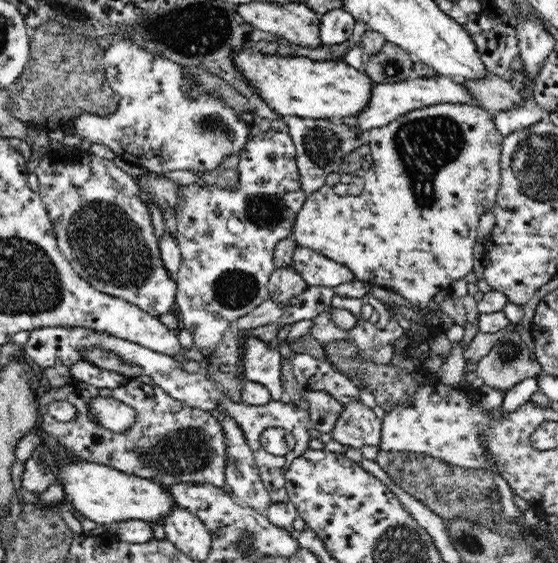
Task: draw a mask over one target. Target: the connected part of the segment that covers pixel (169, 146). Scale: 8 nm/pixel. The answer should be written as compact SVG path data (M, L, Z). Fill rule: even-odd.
M125 37L119 43L113 43L105 51L105 59L102 63L102 71L105 73L111 90L118 95L118 108L109 117L99 117L95 114L84 113L74 119L70 128L81 139L86 139L91 144L103 144L127 161L132 166L142 167L155 173L169 173L169 171L211 170L218 166L226 154L232 153L239 156L242 147L249 141L251 123L249 118L238 116L218 97L203 96L195 92L195 86L187 80L183 67L164 57L153 55L142 47L131 43L129 37Z

